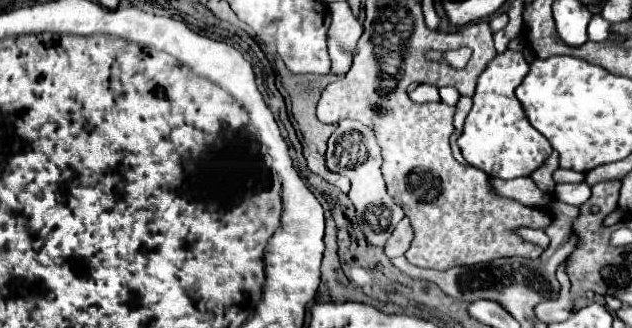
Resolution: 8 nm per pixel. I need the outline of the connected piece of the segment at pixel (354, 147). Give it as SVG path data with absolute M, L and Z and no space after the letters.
M343 120L337 130L329 138L329 148L327 148L327 168L331 172L339 172L341 176L351 180L351 190L347 192L349 200L355 206L357 222L367 238L369 244L373 246L385 246L393 228L397 222L403 218L403 210L395 206L385 190L385 182L381 176L381 150L375 142L375 136L371 130L355 120Z

